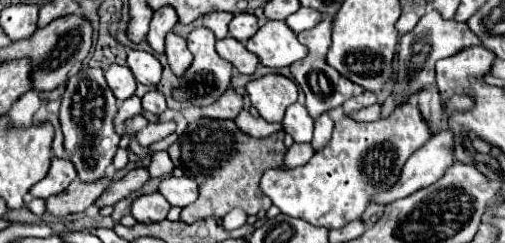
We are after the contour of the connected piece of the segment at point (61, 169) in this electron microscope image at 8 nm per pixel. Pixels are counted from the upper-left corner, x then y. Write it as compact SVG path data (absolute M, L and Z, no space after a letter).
M54 157L46 179L42 179L40 183L36 183L36 185L30 189L30 193L32 193L34 197L48 199L50 195L62 193L76 177L78 177L78 175L76 175L76 169L72 167L72 163L68 163L68 159L58 159L58 157Z

